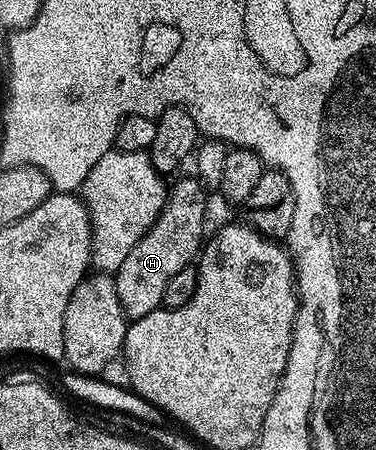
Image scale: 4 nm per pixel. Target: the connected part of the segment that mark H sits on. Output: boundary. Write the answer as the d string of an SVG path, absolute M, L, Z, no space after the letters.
M177 177L176 183L171 183L168 200L164 203L158 220L148 229L146 236L134 244L130 256L122 260L122 268L114 271L118 300L122 304L124 314L129 320L146 316L150 312L164 306L166 284L182 268L193 265L197 261L205 241L204 234L204 193L206 187L199 178Z

